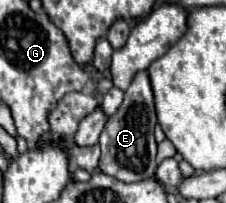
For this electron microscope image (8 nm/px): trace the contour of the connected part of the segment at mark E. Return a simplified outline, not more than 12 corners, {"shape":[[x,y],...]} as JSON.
{"shape":[[135,74],[99,138],[99,168],[155,176],[157,124],[149,74]]}

